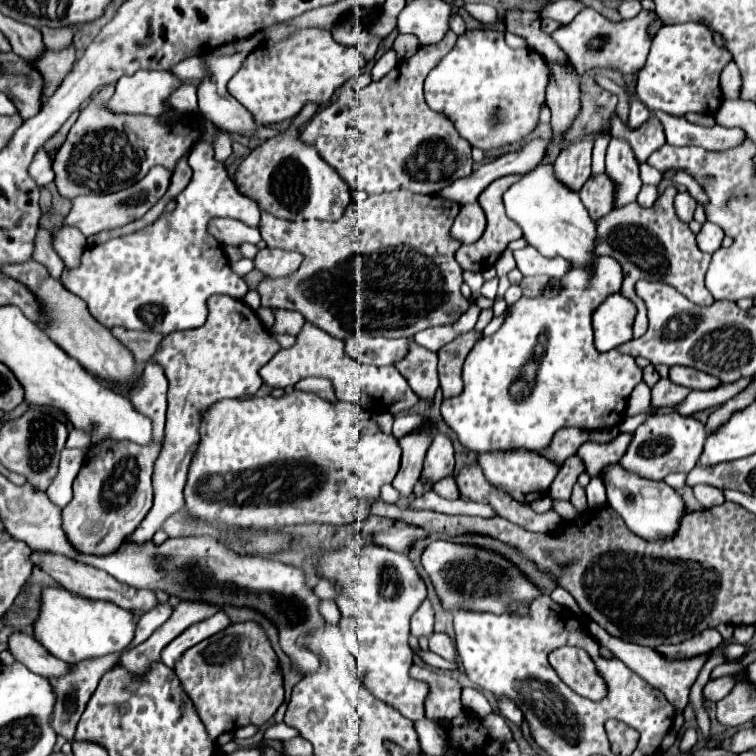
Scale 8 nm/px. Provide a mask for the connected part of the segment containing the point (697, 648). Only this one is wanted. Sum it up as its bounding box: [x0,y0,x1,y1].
[656,629,721,657]

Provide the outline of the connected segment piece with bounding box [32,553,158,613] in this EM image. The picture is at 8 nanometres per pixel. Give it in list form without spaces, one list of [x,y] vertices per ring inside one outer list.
[[[32,553],[32,561],[34,565],[40,565],[42,571],[46,571],[52,579],[56,579],[62,587],[66,587],[68,591],[72,591],[74,595],[82,595],[86,599],[100,599],[100,601],[110,601],[116,603],[122,609],[138,609],[138,611],[152,611],[158,605],[158,599],[152,591],[144,591],[144,589],[132,589],[130,585],[124,585],[120,581],[116,581],[112,575],[108,575],[106,571],[100,571],[96,567],[78,563],[74,559],[62,557],[62,555],[50,555],[50,553]]]

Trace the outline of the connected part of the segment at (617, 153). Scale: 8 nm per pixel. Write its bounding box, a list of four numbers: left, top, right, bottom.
[606,139,642,209]

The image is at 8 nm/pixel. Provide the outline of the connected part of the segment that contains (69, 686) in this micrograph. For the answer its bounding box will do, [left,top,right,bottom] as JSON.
[50,653,120,743]

